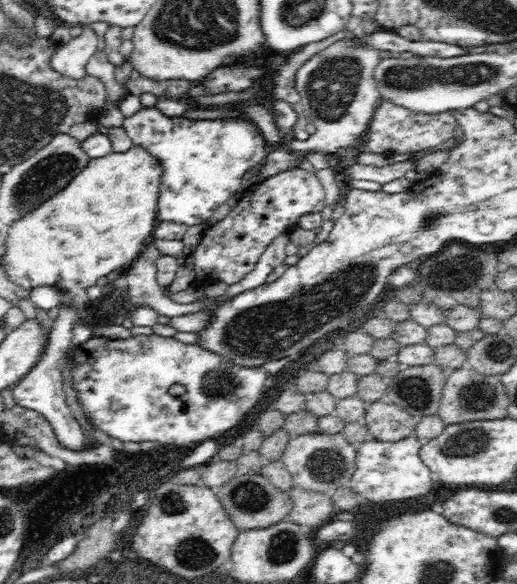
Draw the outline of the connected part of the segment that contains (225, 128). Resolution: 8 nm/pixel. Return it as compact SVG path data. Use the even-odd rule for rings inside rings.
M151 106L141 107L125 117L122 126L133 144L145 147L163 165L158 220L189 227L205 223L216 208L223 207L237 193L243 174L257 171L269 149L269 142L252 121L235 117L197 121L184 116L167 116Z

